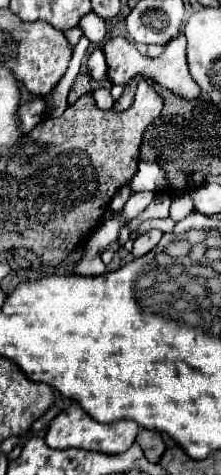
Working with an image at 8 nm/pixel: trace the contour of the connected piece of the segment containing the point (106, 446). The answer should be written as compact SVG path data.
M71 404L59 416L53 418L53 422L49 424L45 442L49 448L57 448L57 450L83 448L83 450L95 450L95 452L103 452L103 454L121 454L135 442L137 432L139 432L139 426L131 420L101 424L101 422L93 420L85 410L81 410L79 404Z

